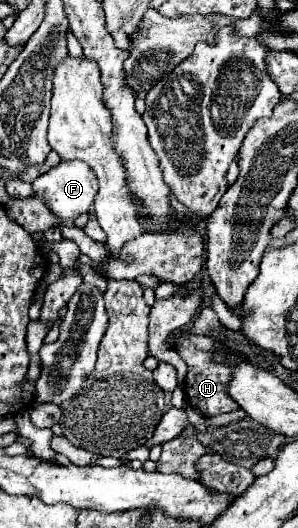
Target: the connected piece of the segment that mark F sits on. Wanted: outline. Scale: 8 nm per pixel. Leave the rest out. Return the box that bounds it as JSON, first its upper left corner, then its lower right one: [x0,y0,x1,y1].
[32,160,98,220]

